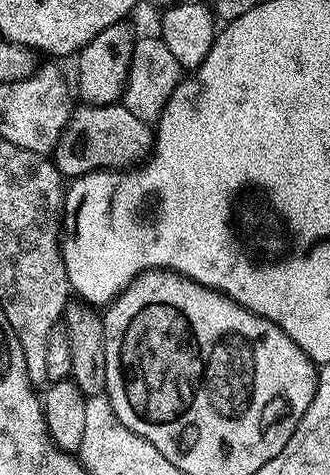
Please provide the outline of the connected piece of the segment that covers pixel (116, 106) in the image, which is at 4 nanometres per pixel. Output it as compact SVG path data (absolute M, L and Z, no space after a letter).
M84 102L82 106L72 110L53 152L53 162L60 175L78 177L103 168L127 169L142 164L151 154L152 124L141 121L141 117L133 117L122 102Z

